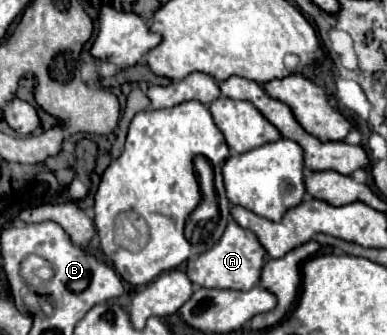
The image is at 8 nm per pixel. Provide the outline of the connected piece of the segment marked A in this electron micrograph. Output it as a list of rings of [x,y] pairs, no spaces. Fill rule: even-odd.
[[[231,219],[223,237],[219,239],[219,243],[213,249],[201,253],[199,257],[189,259],[185,273],[189,275],[189,281],[199,287],[249,291],[259,283],[259,275],[261,275],[261,267],[265,265],[265,259],[267,259],[267,253],[261,247],[261,243],[257,241],[257,237],[253,235],[253,231],[239,227]]]

